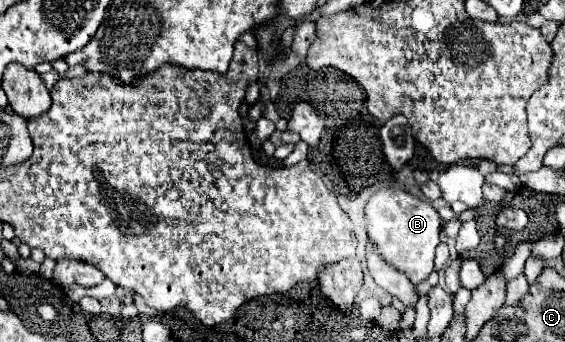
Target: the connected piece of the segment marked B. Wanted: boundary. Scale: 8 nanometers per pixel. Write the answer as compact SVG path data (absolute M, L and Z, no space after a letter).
M380 188L376 194L372 194L372 198L368 200L366 204L366 210L364 210L364 220L366 220L366 234L368 234L368 240L374 244L374 248L378 248L378 254L390 264L394 266L396 270L404 272L412 284L418 284L422 282L424 278L428 278L428 274L432 272L434 268L434 252L436 252L436 246L440 244L440 226L442 226L442 220L438 216L438 212L432 208L430 202L424 202L420 198L416 198L414 194L402 190L402 188Z

